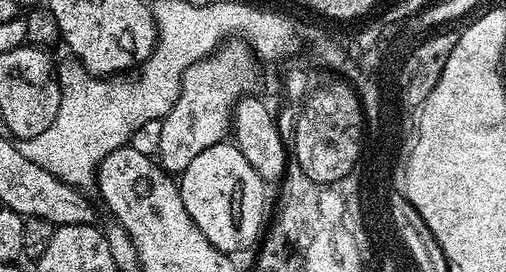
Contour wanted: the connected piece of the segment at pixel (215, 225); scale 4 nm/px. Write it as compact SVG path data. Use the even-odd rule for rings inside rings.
M221 142L210 146L210 150L202 150L202 154L198 154L198 158L194 158L194 162L179 173L178 183L186 214L190 214L194 226L210 238L215 248L237 254L261 239L266 224L266 181L260 177L258 170L254 170L254 166L250 166L250 162L246 162L242 150L238 150L235 143Z

